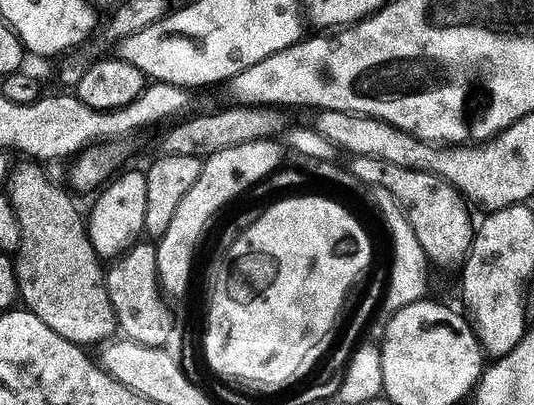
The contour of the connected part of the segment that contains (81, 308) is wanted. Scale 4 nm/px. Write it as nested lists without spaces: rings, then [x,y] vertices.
[[[26,231],[17,259],[35,259],[35,263],[19,263],[23,266],[19,287],[27,287],[27,296],[21,303],[41,317],[53,333],[84,349],[112,338],[113,301],[109,301],[104,264],[95,254],[87,231]]]

